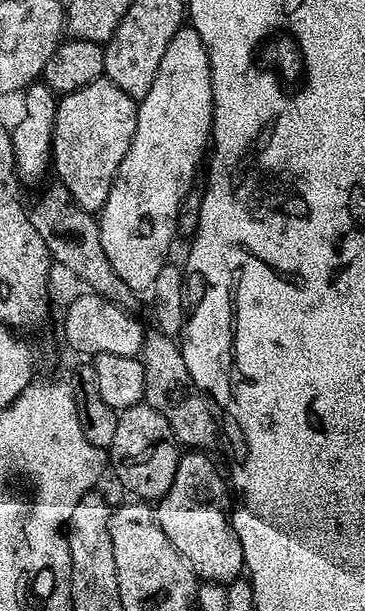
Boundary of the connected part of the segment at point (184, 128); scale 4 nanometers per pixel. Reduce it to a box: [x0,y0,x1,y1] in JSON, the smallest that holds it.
[96,26,214,290]

